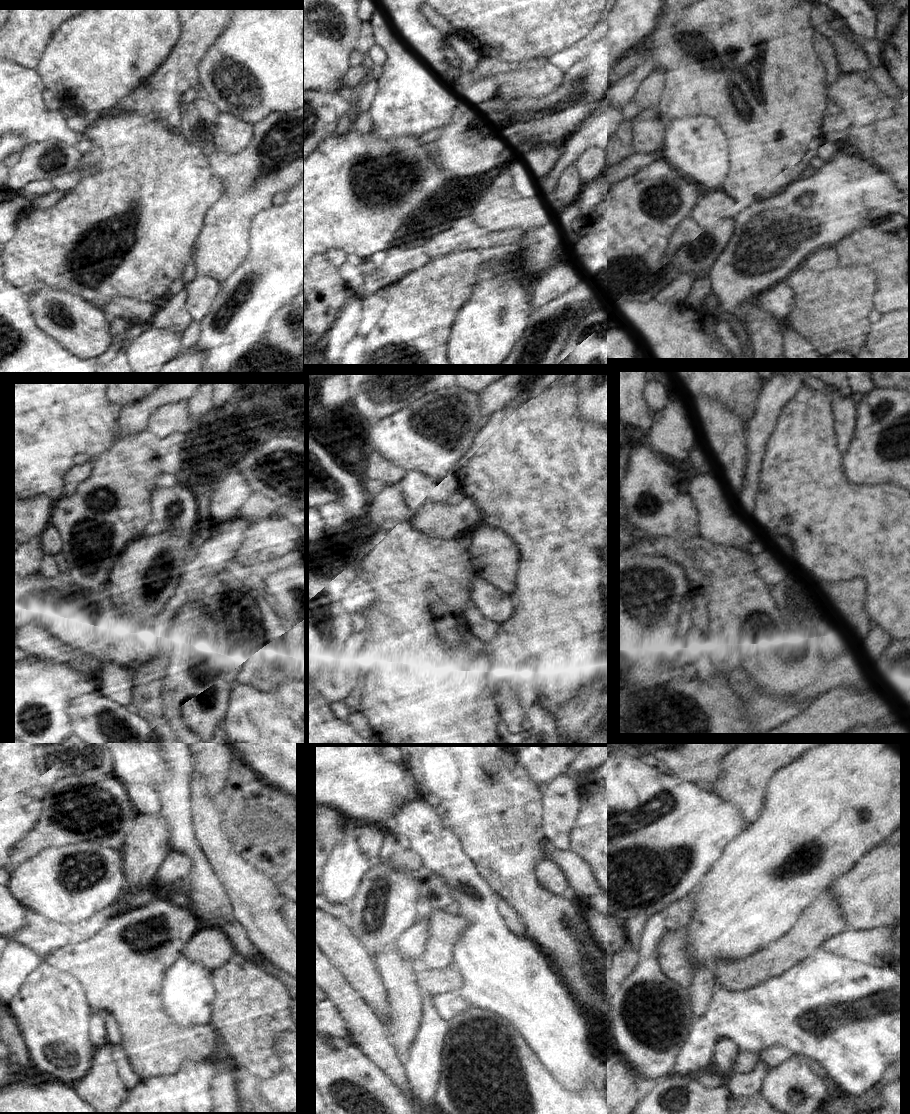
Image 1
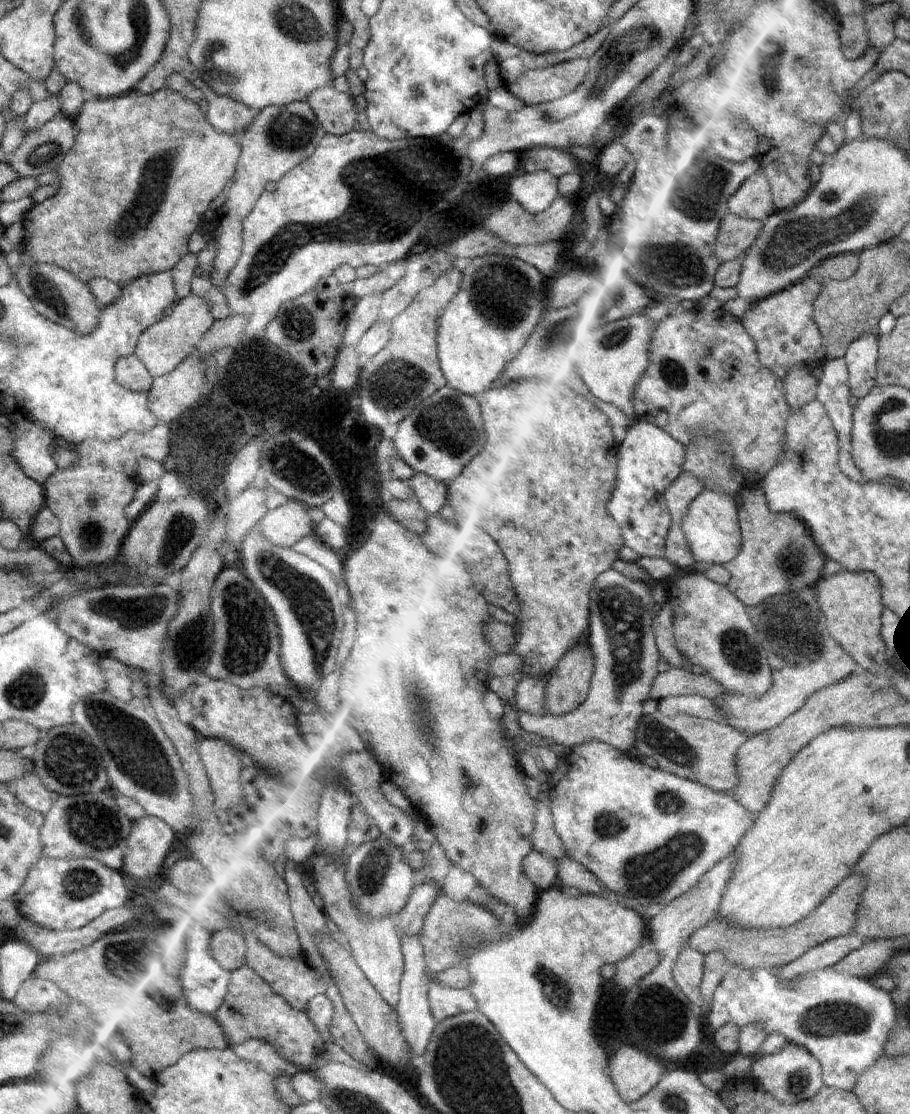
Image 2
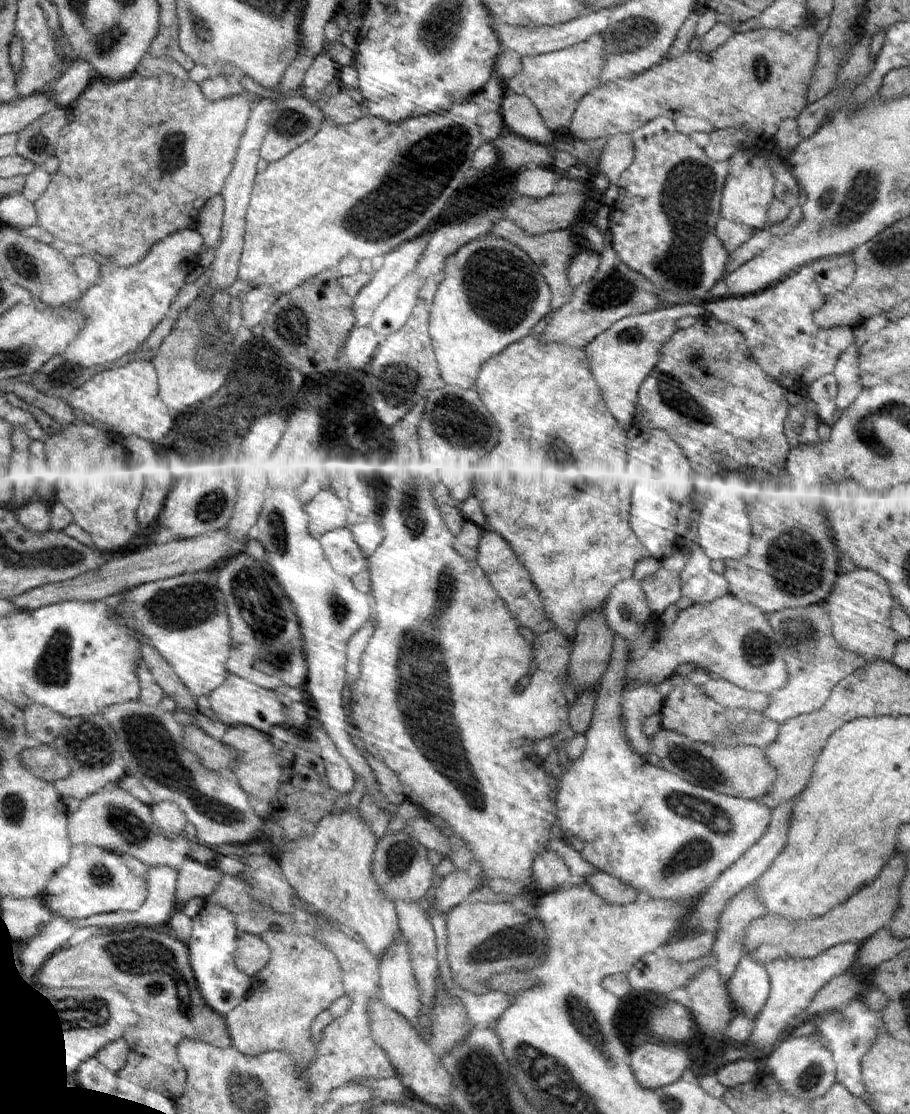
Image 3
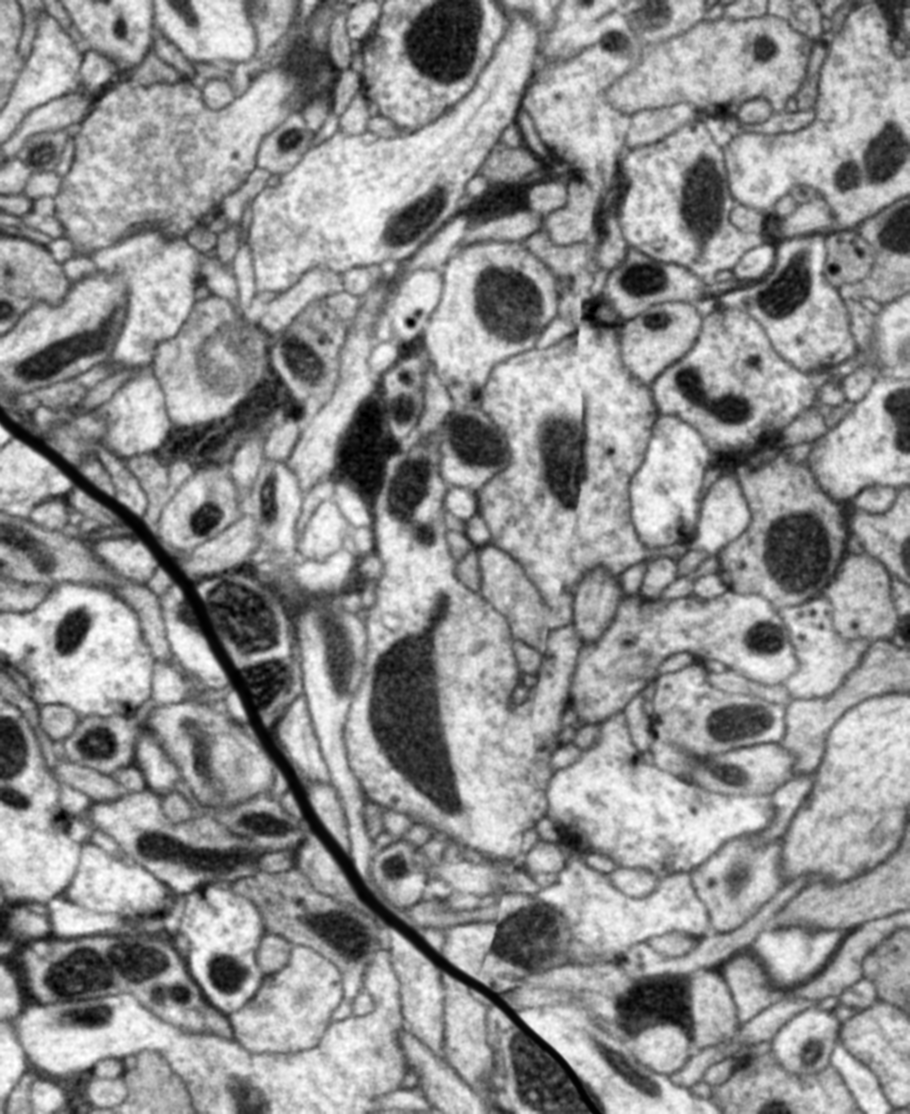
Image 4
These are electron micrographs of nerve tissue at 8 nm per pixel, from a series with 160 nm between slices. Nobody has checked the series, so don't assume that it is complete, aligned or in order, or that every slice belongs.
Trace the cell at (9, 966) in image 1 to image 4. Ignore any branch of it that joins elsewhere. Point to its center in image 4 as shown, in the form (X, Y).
(69, 922)

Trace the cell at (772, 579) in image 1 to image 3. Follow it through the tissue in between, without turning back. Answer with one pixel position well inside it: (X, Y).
(792, 563)

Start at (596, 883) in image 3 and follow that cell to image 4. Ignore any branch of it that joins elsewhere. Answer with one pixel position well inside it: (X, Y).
(638, 884)

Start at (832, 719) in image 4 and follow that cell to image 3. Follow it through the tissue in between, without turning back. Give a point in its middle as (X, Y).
(878, 689)

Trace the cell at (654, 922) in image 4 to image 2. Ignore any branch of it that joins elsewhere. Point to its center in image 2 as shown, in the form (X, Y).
(544, 991)

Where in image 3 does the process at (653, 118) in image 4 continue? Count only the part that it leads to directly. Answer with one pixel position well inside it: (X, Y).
(619, 154)

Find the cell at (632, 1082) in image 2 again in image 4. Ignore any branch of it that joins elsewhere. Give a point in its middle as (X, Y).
(665, 1048)

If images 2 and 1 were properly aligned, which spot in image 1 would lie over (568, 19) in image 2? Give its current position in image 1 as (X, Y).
(551, 15)

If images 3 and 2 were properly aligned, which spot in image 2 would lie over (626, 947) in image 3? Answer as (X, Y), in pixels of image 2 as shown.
(623, 941)

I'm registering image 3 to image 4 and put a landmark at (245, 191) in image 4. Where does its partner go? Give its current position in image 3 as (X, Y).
(244, 175)

